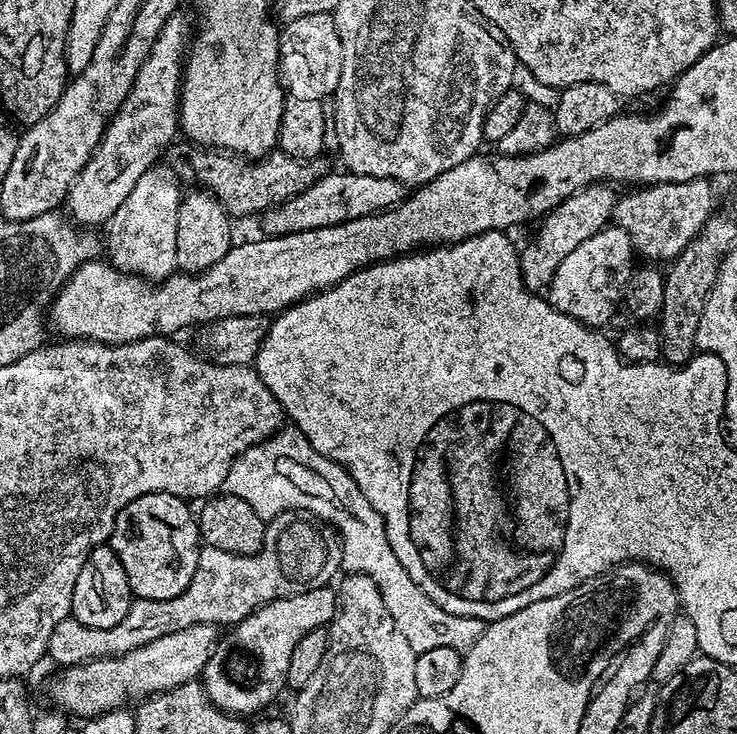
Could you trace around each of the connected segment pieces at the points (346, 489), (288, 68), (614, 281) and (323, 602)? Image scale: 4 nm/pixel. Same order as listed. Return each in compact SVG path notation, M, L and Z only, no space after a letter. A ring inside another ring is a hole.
M295 426L285 427L275 436L250 446L250 450L237 456L230 466L230 474L226 474L223 491L229 496L242 498L242 502L250 502L250 506L254 506L254 514L258 514L266 522L283 512L299 510L315 516L324 524L333 524L328 526L334 529L338 537L341 569L348 574L357 572L369 576L376 583L382 594L382 602L386 602L386 610L390 610L390 618L394 618L394 626L398 626L406 642L410 642L410 650L419 654L426 650L438 650L438 646L446 646L463 654L471 650L478 638L482 638L485 621L442 610L442 606L435 604L418 586L418 582L414 582L414 578L410 578L410 574L402 570L402 562L398 562L398 558L394 558L394 550L390 550L390 538L386 538L384 519L380 517L378 510L374 510L374 506L370 506L370 502L366 502L362 490L358 490L358 482L354 482L352 475L338 462L318 454L318 450L310 446L308 439Z
M327 12L294 18L294 22L283 25L280 33L280 82L288 96L323 101L324 96L331 97L335 93L342 78L342 38L338 38L336 22L337 17Z
M605 226L594 238L586 238L582 246L570 250L562 262L558 262L558 270L552 283L546 289L546 299L556 311L573 316L588 328L603 329L603 324L612 320L616 307L621 307L626 290L626 282L630 282L634 271L634 249L630 234L615 226Z
M335 587L315 588L299 592L286 598L271 600L269 604L262 604L253 610L246 618L242 618L237 624L231 625L228 632L223 633L222 639L217 643L212 656L206 662L202 673L202 687L213 704L224 712L233 714L245 714L244 712L256 712L264 708L280 691L286 688L286 670L290 667L290 653L294 646L298 646L298 638L310 630L318 630L332 623L338 607L338 592Z

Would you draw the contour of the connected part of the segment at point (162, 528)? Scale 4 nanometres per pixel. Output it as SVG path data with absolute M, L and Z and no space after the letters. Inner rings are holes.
M165 492L142 494L142 498L134 498L118 514L112 527L110 547L118 554L118 562L122 562L122 570L126 570L126 582L130 582L130 590L137 600L165 600L174 598L190 586L190 578L194 578L194 570L198 570L198 558L202 541L200 525L197 517L190 509L189 501Z

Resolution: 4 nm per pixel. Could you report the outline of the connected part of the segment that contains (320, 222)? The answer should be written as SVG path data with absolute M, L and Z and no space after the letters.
M347 170L329 171L314 186L302 190L284 204L269 208L259 217L264 236L285 236L295 232L305 232L315 228L325 228L341 224L343 220L357 220L374 216L377 212L386 212L396 207L406 195L405 185L394 178L374 178L370 174L354 174Z

